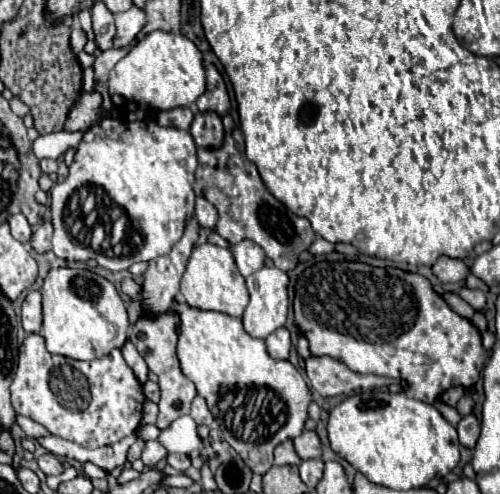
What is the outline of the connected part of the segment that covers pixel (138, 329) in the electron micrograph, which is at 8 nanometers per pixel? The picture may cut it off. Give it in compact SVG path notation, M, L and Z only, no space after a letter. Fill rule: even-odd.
M167 311L165 315L157 317L157 319L149 319L147 315L141 315L139 321L131 327L129 331L129 341L137 347L139 355L145 359L149 371L153 371L159 377L159 389L161 389L161 399L159 399L159 415L157 415L157 427L159 429L167 429L177 417L187 415L191 409L191 401L197 395L193 381L185 379L185 375L181 375L179 363L177 363L177 353L175 353L175 345L177 345L177 315L173 315L173 311Z

